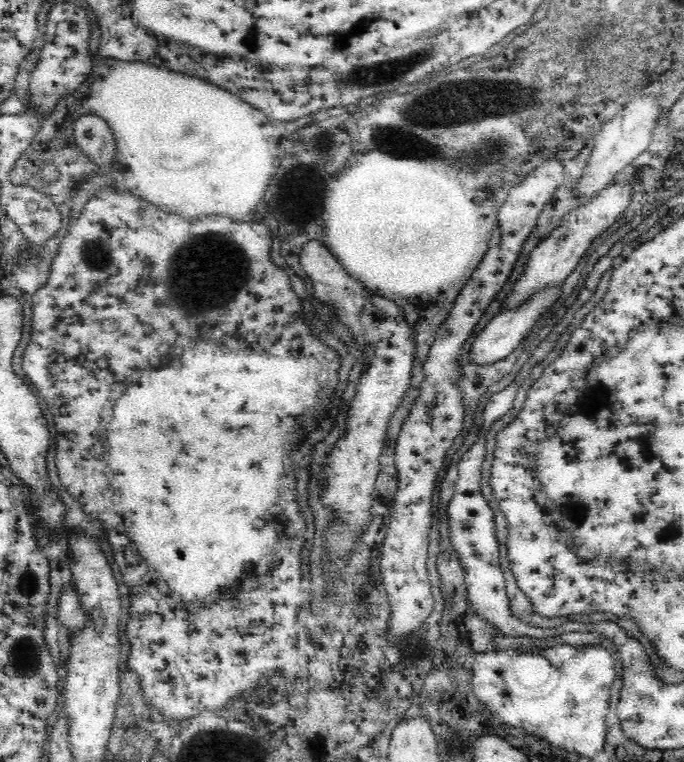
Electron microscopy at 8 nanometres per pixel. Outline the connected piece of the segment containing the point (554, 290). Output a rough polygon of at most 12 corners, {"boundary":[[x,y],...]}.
{"boundary":[[562,284],[538,289],[496,313],[472,344],[474,363],[506,358],[558,300]]}

